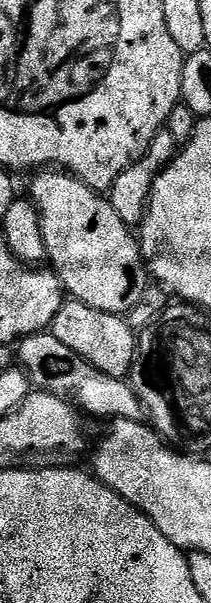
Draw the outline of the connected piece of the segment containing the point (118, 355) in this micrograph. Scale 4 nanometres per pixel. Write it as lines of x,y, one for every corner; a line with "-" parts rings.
74,300
64,301
61,312
53,320
49,331
65,348
73,348
81,360
93,364
101,372
114,378
126,379
131,372
135,359
136,331
132,330
126,317
109,312
101,312
89,304
81,304

